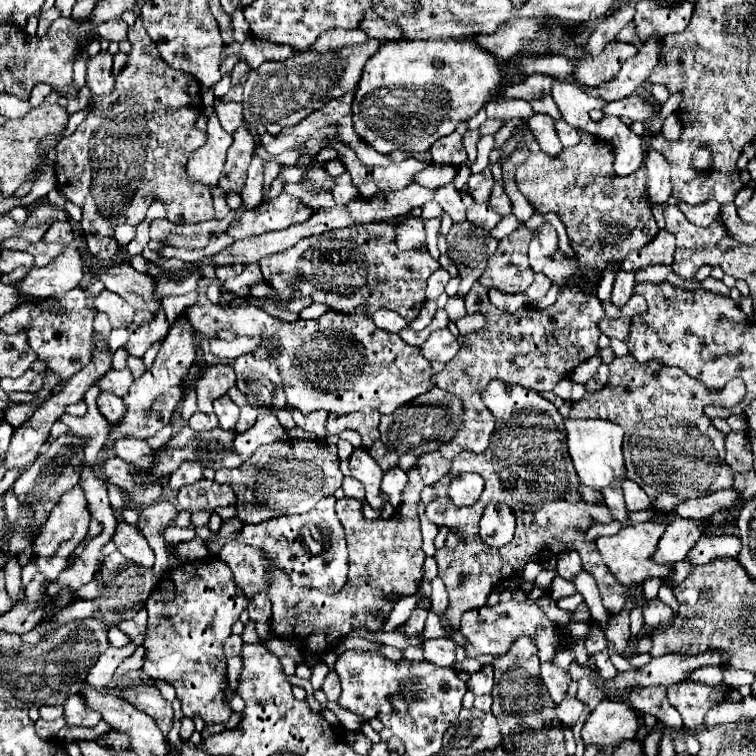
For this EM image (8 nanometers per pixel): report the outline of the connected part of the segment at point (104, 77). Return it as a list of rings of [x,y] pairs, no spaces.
[[[99,52],[87,62],[87,86],[95,96],[109,96],[115,86],[115,78],[111,74],[113,56],[109,52]]]

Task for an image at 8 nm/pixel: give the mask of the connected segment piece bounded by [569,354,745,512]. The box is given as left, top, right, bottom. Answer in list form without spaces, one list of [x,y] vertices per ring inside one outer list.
[[[633,356],[615,358],[609,364],[609,382],[597,392],[586,393],[580,401],[571,404],[569,416],[574,419],[603,418],[623,422],[629,434],[629,448],[623,448],[627,478],[637,482],[653,500],[657,510],[673,510],[677,504],[713,494],[717,490],[727,490],[733,486],[733,470],[725,462],[725,434],[719,432],[713,422],[703,414],[703,406],[737,406],[745,398],[745,382],[731,380],[721,392],[707,390],[701,382],[687,376],[681,368],[665,366],[655,360],[639,364]]]

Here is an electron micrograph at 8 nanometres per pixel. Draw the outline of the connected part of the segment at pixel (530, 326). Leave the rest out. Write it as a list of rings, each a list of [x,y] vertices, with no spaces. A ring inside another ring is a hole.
[[[569,284],[559,294],[557,302],[545,310],[525,306],[515,314],[505,314],[505,330],[479,330],[481,334],[459,336],[459,354],[445,366],[443,372],[435,374],[433,380],[441,390],[457,396],[463,408],[463,428],[439,448],[441,454],[451,460],[461,450],[473,450],[477,454],[483,452],[489,446],[491,432],[495,428],[491,412],[481,402],[481,392],[485,390],[485,386],[491,380],[499,378],[507,384],[521,384],[535,388],[537,392],[551,392],[561,378],[573,372],[575,366],[595,356],[597,338],[601,334],[597,324],[603,316],[605,310],[595,294]]]

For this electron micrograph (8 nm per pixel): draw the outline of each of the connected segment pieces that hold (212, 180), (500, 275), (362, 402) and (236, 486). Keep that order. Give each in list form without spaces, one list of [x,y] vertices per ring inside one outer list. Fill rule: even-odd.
[[[213,114],[207,122],[207,142],[203,144],[203,148],[195,150],[195,156],[191,156],[191,160],[187,162],[187,176],[191,176],[195,184],[201,182],[209,188],[215,188],[221,176],[221,168],[225,164],[227,148],[231,144],[231,134],[221,128],[217,116]]]
[[[499,242],[499,248],[487,262],[487,268],[479,282],[487,288],[497,288],[503,294],[525,292],[533,284],[535,272],[527,258],[519,258],[519,250],[513,250],[513,242]]]
[[[203,276],[197,280],[197,286],[197,302],[185,308],[195,332],[205,338],[215,338],[217,330],[225,328],[239,336],[261,336],[263,344],[253,356],[259,360],[275,360],[283,378],[287,402],[301,414],[311,414],[315,410],[349,414],[365,406],[381,414],[393,414],[399,406],[413,402],[433,388],[431,362],[421,350],[403,342],[399,334],[377,328],[369,316],[327,312],[317,320],[283,322],[249,306],[223,310],[207,298]]]
[[[291,440],[291,442],[279,442],[271,448],[323,448],[323,472],[315,468],[309,460],[293,458],[293,460],[273,460],[267,452],[261,452],[259,456],[253,456],[237,470],[227,470],[223,476],[223,482],[229,482],[229,486],[235,490],[239,498],[239,518],[245,524],[259,524],[269,518],[279,518],[283,514],[303,514],[315,508],[315,504],[331,496],[343,480],[343,474],[339,470],[339,456],[337,446],[315,442],[315,440]],[[315,476],[323,476],[323,486],[319,482],[315,484]]]

